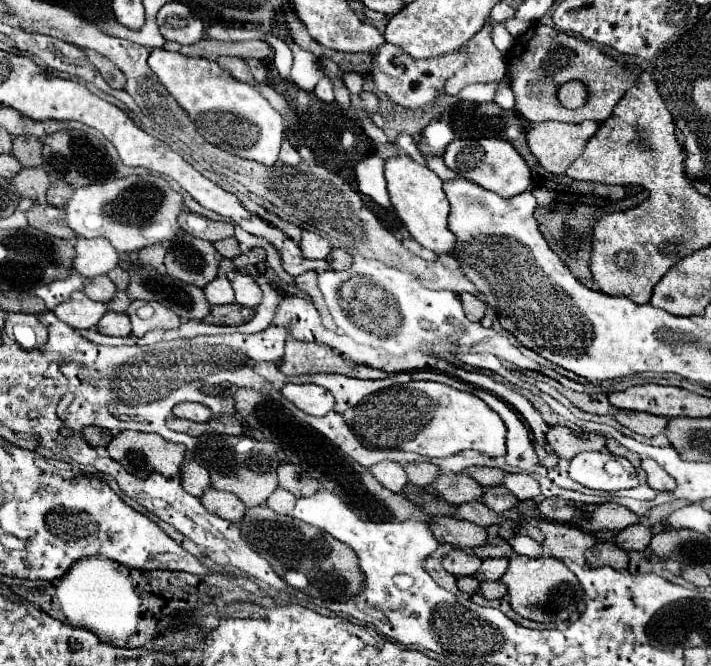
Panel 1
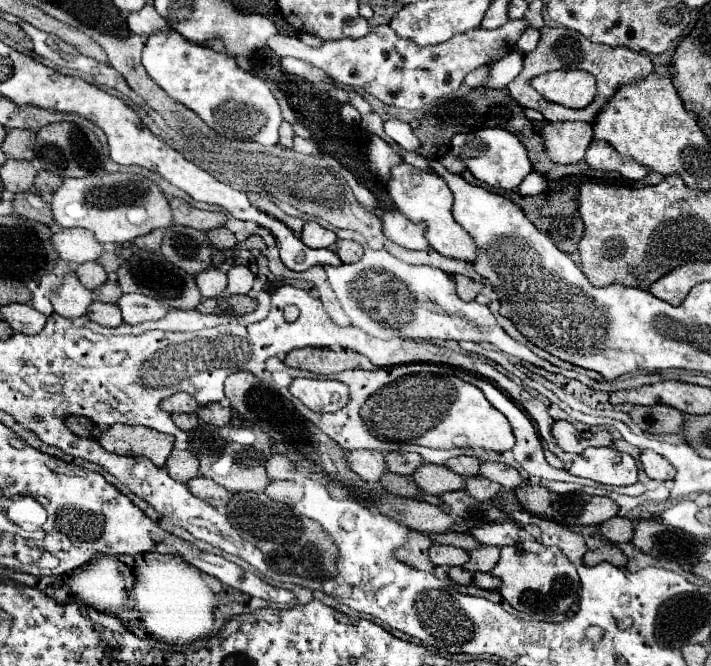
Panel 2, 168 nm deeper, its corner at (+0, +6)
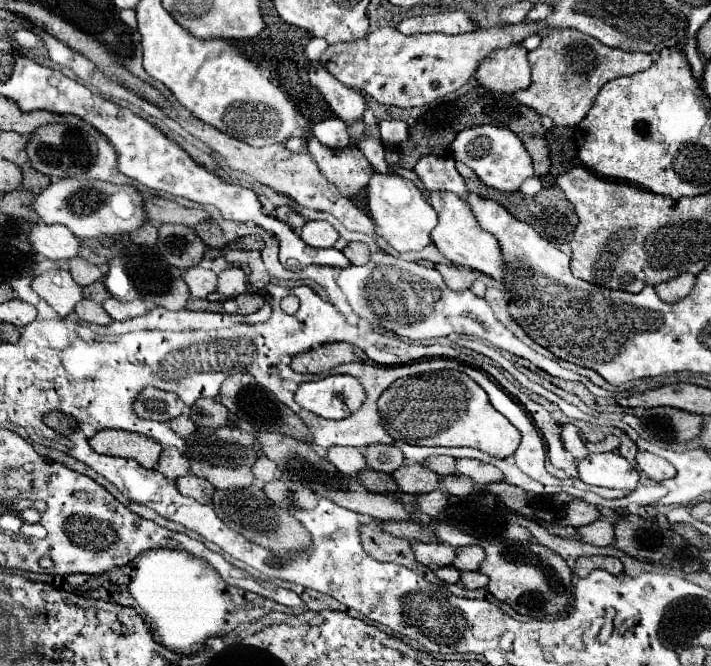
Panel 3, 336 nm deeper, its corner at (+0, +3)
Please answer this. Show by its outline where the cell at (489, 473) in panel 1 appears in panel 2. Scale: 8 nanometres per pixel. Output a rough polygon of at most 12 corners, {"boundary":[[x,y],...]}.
{"boundary":[[456,456],[446,466],[462,476],[476,476],[480,460]]}

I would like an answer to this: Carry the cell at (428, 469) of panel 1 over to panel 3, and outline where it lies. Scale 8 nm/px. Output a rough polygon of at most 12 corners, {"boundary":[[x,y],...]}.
{"boundary":[[396,445],[362,449],[374,471],[392,473],[404,465]]}

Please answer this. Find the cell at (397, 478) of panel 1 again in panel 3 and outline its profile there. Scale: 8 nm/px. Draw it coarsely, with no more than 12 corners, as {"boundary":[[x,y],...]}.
{"boundary":[[328,447],[326,459],[344,475],[366,467],[358,447]]}

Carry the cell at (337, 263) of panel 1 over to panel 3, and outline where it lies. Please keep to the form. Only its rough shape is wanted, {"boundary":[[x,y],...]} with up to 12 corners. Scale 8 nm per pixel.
{"boundary":[[348,243],[342,253],[352,265],[366,265],[370,249],[366,243]]}

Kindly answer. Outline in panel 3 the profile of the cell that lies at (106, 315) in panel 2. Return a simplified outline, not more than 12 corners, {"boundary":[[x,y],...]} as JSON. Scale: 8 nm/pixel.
{"boundary":[[90,299],[78,301],[74,307],[82,321],[108,325],[110,315],[102,305]]}

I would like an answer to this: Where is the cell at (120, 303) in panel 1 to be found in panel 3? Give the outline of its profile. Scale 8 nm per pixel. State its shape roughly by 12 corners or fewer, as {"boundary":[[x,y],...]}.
{"boundary":[[102,281],[82,287],[84,297],[96,303],[104,303],[108,293]]}

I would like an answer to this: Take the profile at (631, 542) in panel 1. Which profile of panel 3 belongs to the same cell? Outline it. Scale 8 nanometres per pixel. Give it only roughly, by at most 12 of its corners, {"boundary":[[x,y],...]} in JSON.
{"boundary":[[596,521],[576,529],[582,543],[612,545],[612,525]]}

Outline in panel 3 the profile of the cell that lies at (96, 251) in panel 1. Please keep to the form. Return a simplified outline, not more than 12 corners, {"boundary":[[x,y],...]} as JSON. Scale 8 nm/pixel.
{"boundary":[[34,223],[36,255],[78,257],[80,241],[64,225]]}

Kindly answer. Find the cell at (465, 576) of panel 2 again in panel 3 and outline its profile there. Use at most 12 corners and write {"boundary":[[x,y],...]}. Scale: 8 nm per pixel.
{"boundary":[[452,565],[438,567],[434,573],[444,583],[458,583],[460,571]]}

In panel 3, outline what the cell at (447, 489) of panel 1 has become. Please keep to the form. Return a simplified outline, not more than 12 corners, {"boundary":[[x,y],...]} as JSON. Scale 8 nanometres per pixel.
{"boundary":[[420,463],[390,475],[404,493],[430,493],[440,477]]}

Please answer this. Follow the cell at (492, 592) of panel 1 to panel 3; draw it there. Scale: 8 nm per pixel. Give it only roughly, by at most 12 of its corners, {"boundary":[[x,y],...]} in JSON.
{"boundary":[[462,571],[466,589],[486,587],[488,579],[480,571]]}

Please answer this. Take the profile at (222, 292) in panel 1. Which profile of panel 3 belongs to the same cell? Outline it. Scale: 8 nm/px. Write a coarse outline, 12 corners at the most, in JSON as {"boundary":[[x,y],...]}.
{"boundary":[[200,265],[182,271],[192,297],[216,289],[216,273]]}

